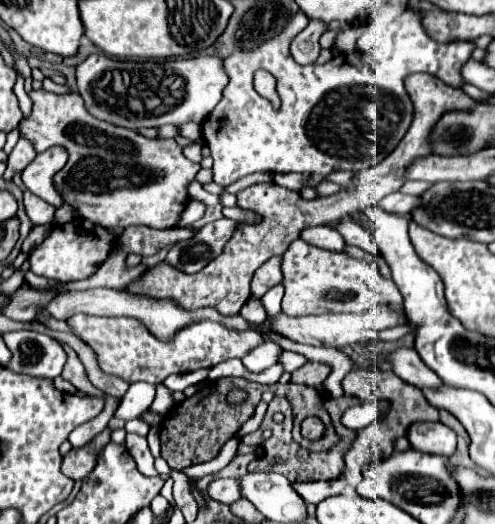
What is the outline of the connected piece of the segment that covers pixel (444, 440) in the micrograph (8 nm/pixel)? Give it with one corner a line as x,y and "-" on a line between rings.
423,421
423,423
413,423
407,429
407,441
411,443
413,449
421,453
449,457
455,451
457,435
441,421
435,421
435,423

